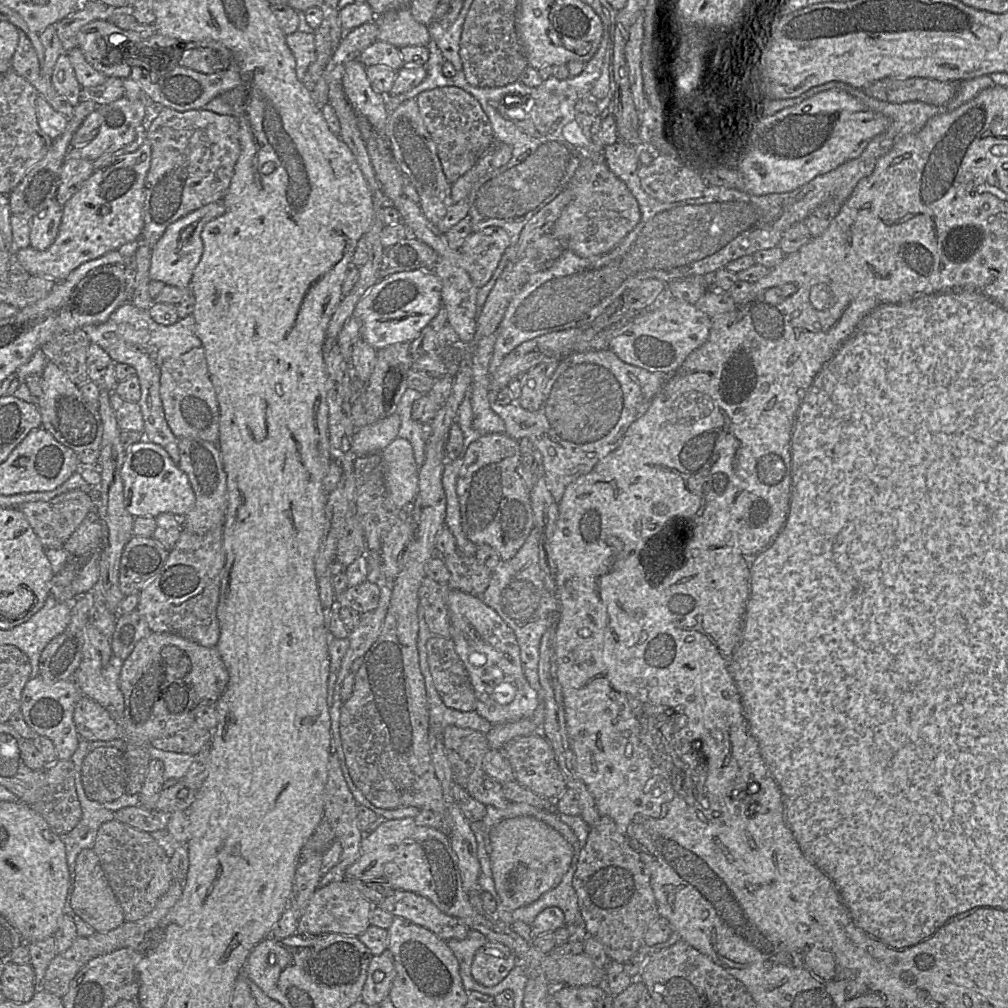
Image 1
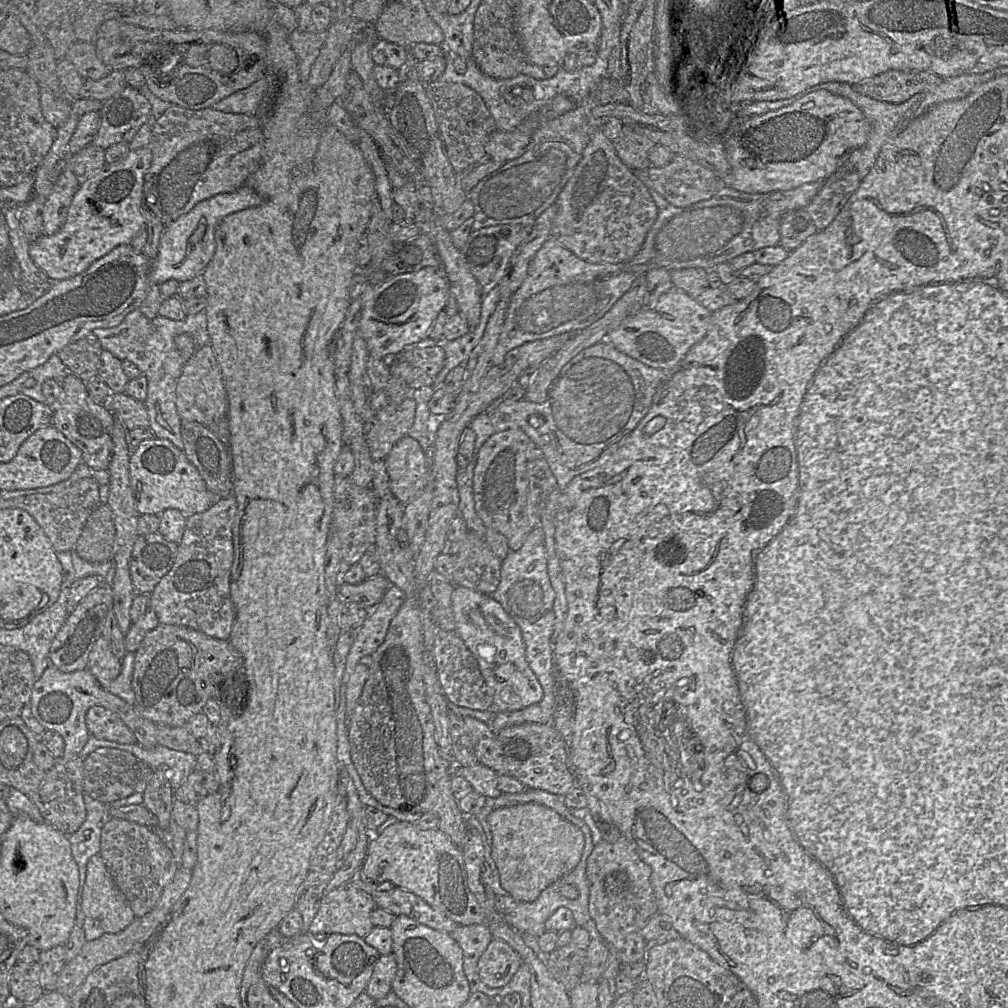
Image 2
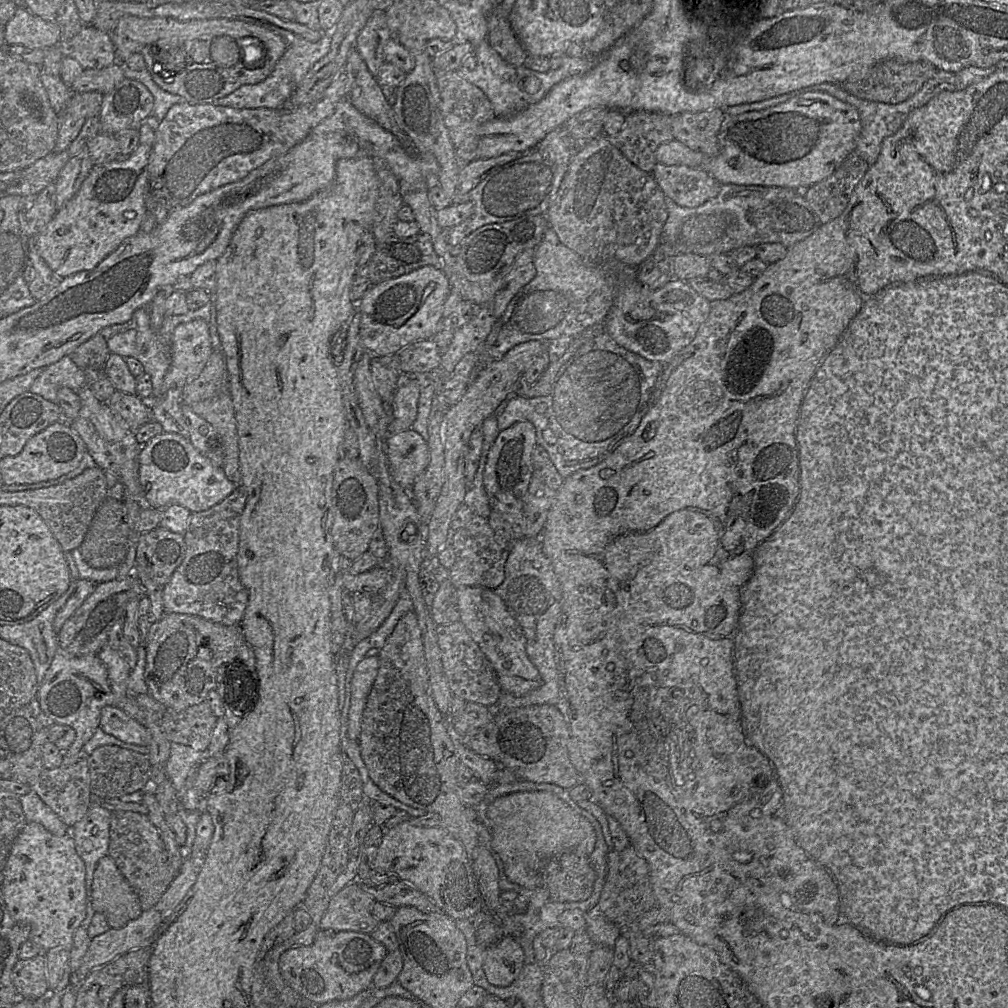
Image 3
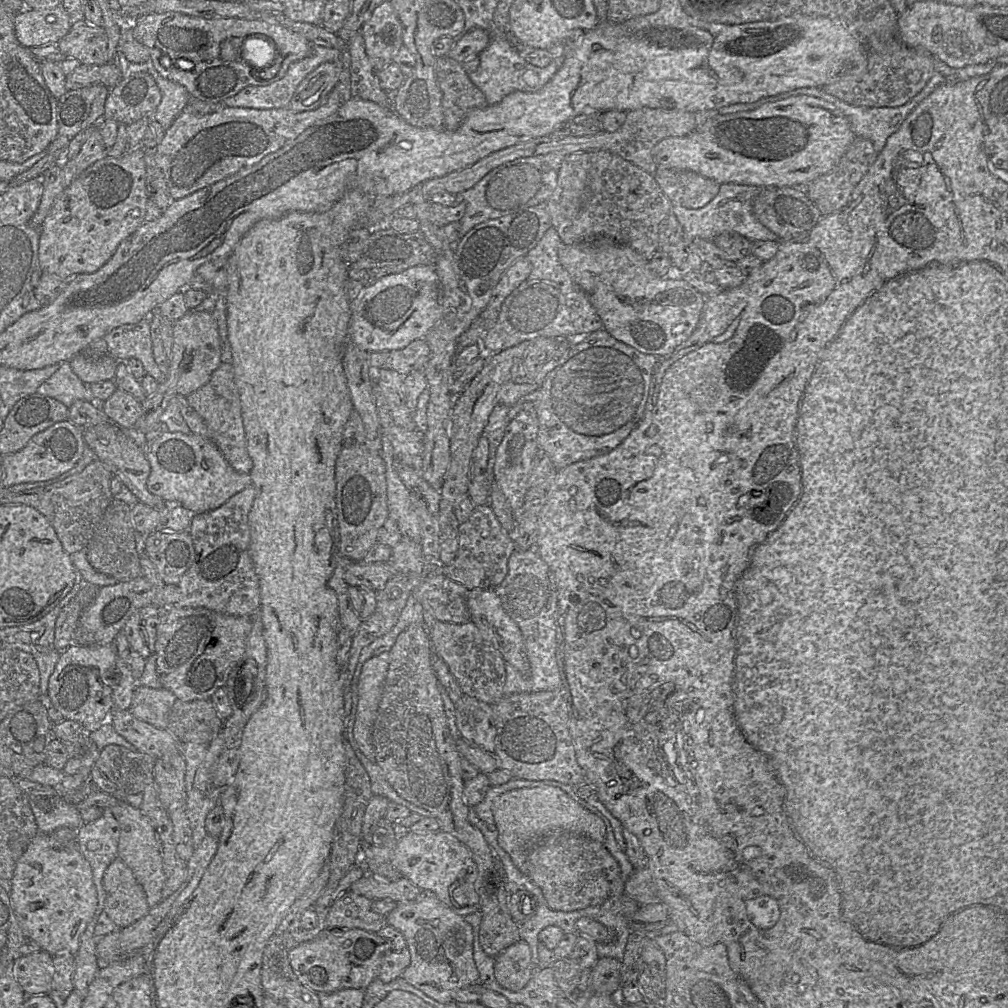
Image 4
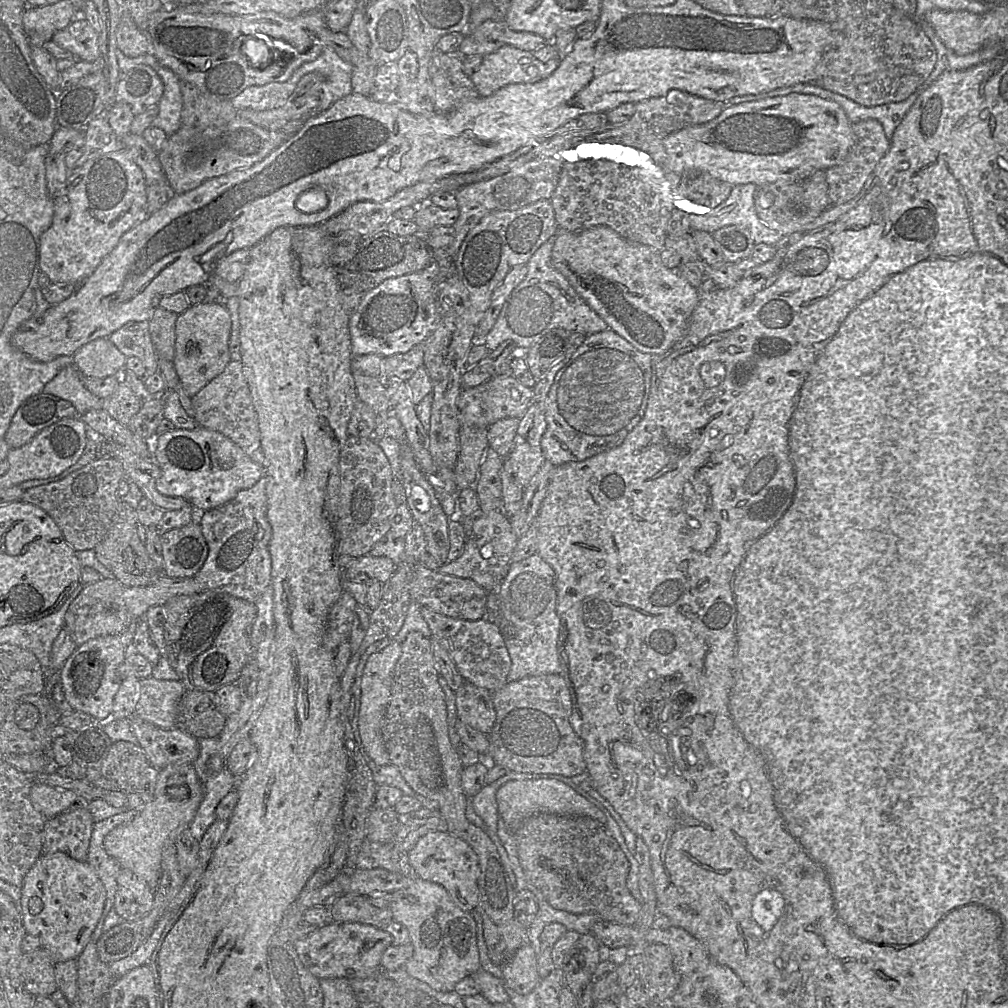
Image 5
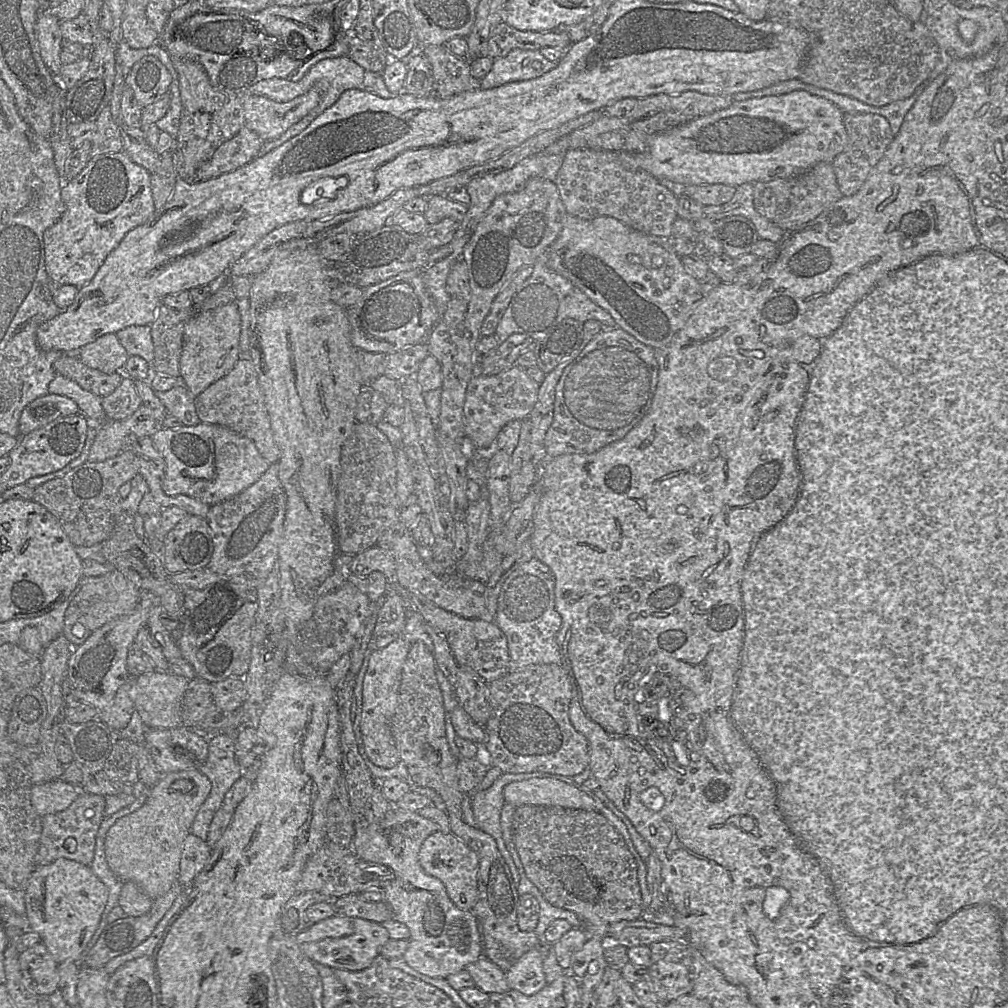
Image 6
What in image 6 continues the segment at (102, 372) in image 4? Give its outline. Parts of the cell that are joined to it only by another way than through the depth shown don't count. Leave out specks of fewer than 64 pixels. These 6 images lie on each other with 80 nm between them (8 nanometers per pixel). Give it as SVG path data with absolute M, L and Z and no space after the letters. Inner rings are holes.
M116 333L105 334L80 349L79 359L86 366L105 374L123 372L129 354L119 342Z

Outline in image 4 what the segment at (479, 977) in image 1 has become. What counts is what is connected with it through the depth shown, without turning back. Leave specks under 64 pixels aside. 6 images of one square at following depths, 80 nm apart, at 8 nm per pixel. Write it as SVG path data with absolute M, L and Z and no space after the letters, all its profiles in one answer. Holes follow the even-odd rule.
M520 940L494 958L494 976L498 984L517 992L523 989L535 970L529 945Z

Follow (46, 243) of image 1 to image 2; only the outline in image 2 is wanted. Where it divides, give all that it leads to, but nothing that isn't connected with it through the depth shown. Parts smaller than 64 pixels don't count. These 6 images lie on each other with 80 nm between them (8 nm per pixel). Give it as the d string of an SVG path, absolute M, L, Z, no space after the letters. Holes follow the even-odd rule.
M62 170L43 206L43 234L53 235L63 225L69 205L81 182L72 171Z

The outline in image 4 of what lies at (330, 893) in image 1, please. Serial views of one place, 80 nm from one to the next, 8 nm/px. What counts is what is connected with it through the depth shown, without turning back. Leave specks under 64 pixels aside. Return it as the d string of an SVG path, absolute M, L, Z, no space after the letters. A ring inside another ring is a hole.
M347 890L329 907L324 928L359 928L376 933L387 924L386 916L372 911L372 900Z

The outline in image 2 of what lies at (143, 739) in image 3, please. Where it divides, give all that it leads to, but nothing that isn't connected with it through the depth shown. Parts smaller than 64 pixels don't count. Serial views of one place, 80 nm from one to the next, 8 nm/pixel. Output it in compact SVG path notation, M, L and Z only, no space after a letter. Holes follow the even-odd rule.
M91 707L86 714L86 724L91 736L125 744L137 742L121 718L105 707Z

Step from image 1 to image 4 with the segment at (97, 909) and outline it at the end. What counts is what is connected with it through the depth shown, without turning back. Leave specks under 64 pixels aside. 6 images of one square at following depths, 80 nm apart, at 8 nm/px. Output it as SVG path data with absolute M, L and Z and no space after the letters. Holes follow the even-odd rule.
M119 858L105 870L102 884L106 893L104 912L119 928L133 924L149 911L143 887Z

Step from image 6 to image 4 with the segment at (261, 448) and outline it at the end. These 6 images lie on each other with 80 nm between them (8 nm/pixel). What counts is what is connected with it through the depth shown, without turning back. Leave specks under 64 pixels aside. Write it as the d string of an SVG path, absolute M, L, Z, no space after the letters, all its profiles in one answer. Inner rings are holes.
M221 363L211 374L209 381L187 396L190 406L201 416L207 425L212 441L222 452L228 464L239 473L249 473L253 461L247 451L240 395L235 383L231 363Z

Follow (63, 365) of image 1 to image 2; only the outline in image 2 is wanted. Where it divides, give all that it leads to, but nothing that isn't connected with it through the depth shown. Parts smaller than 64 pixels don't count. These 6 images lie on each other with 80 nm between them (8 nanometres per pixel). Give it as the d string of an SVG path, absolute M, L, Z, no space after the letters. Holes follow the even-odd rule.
M90 333L84 338L66 345L56 355L70 373L87 383L98 376L102 350L99 339Z

